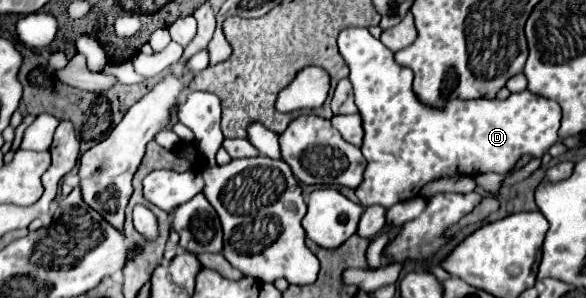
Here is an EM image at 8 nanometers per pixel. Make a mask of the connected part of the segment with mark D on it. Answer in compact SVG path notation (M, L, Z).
M348 28L340 32L338 47L344 61L350 67L350 81L354 85L356 107L362 117L364 141L362 155L366 159L364 179L354 189L358 201L364 207L370 205L386 205L412 199L420 193L420 189L440 177L452 175L480 175L480 173L506 173L514 167L514 163L522 155L542 157L554 143L558 143L558 127L560 127L560 105L542 95L530 93L510 93L508 99L452 99L446 107L428 107L418 101L412 91L412 75L410 69L396 65L394 53L380 41L370 35L367 28Z

